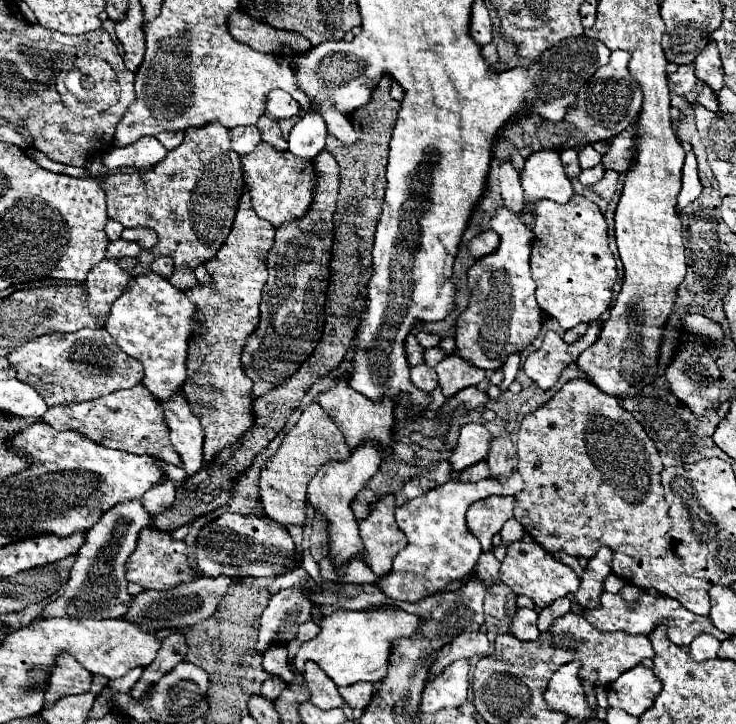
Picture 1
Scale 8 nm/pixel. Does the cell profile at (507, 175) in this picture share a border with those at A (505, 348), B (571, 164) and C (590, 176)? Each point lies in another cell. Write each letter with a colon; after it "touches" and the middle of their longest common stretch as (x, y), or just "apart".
A: touches (510, 211)
B: apart
C: apart

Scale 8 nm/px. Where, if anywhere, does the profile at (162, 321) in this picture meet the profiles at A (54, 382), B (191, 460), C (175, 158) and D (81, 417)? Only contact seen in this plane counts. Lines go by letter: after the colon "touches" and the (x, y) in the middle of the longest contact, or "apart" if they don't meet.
A: touches (126, 353)
B: touches (171, 398)
C: touches (174, 285)
D: touches (150, 391)

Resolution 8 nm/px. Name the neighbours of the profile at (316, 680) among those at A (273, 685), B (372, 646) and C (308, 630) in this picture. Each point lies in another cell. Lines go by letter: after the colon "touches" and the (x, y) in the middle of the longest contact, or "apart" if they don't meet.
A: apart
B: touches (321, 671)
C: apart

